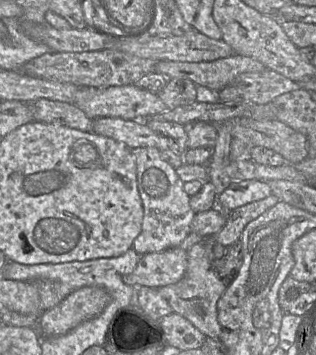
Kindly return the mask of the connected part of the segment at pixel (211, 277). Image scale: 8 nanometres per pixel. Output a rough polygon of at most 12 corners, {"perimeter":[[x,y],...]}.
{"perimeter":[[203,242],[175,284],[157,288],[173,312],[220,339],[217,307],[228,285]]}

